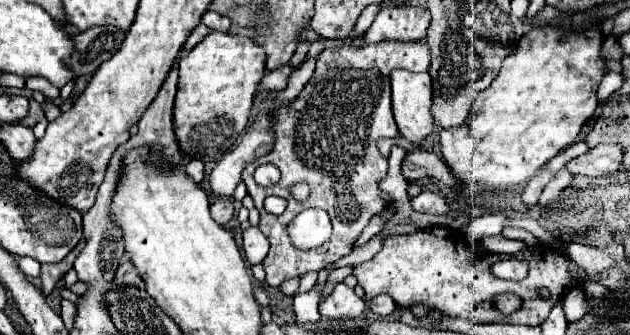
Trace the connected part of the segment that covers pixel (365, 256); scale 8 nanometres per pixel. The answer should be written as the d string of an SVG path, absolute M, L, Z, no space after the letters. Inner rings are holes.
M376 234L368 244L364 244L361 247L354 247L350 254L342 257L333 263L334 268L340 268L344 266L356 266L363 262L372 259L380 250L382 250L382 244L384 244L386 236L384 234Z

